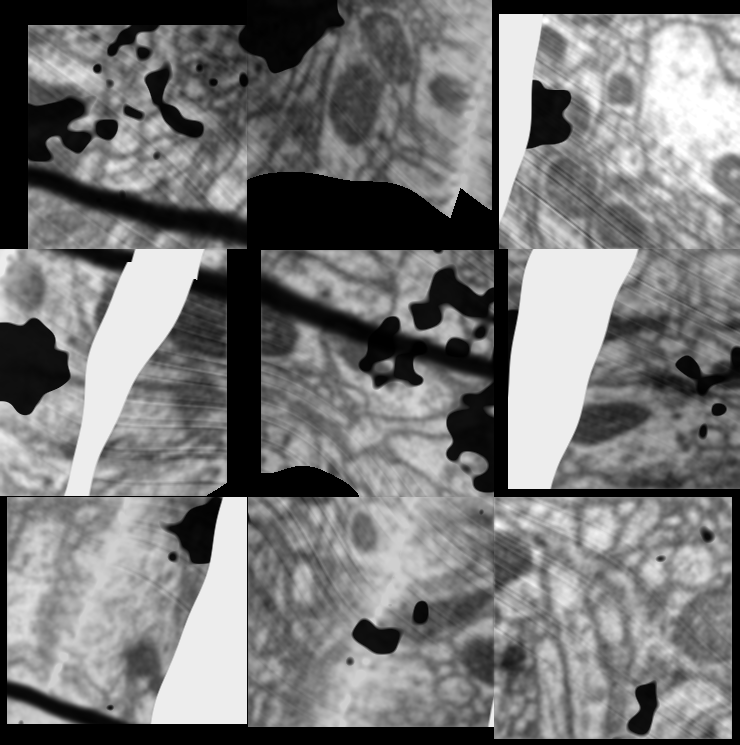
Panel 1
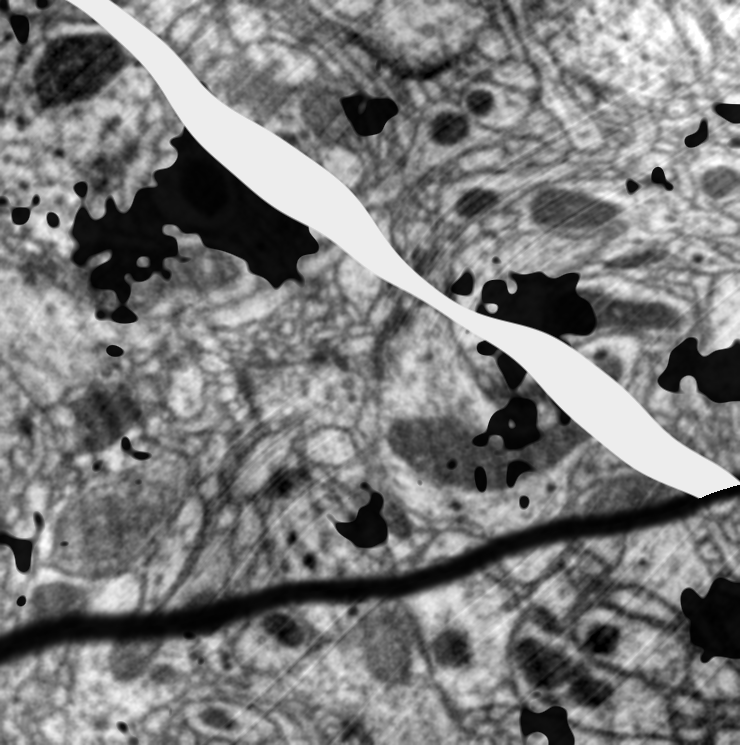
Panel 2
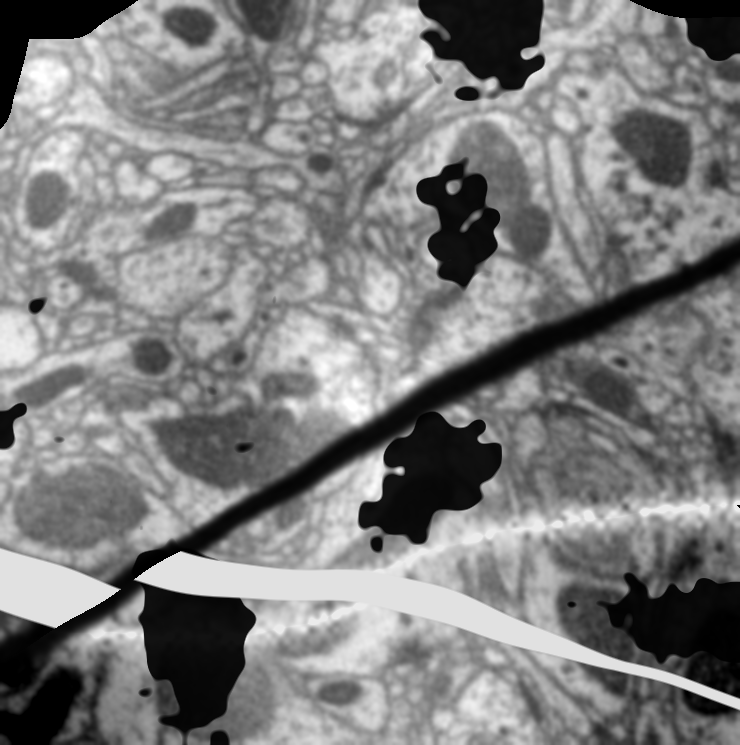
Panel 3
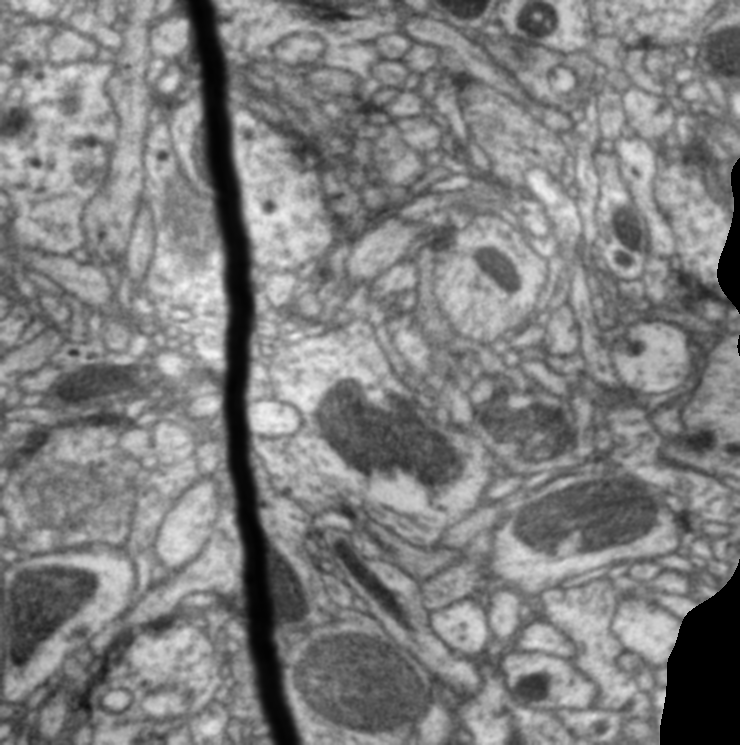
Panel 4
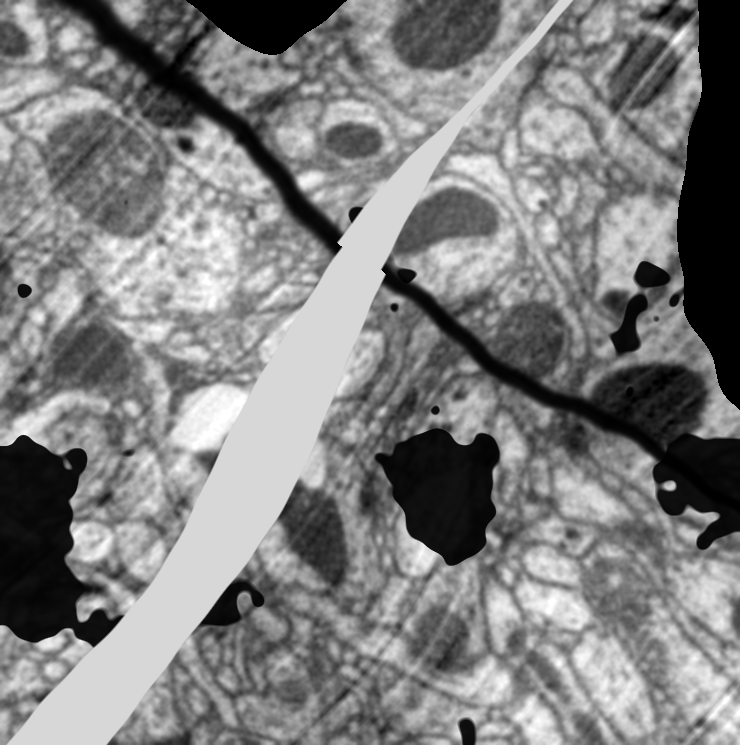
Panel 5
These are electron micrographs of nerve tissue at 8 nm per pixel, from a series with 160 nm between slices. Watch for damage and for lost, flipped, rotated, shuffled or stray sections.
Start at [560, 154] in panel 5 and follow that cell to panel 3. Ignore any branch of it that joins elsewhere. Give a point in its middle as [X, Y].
[47, 201]

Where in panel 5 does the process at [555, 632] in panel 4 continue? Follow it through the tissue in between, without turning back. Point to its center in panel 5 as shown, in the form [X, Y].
[548, 564]

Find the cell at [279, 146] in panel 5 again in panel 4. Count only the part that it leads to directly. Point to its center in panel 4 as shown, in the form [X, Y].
[403, 166]

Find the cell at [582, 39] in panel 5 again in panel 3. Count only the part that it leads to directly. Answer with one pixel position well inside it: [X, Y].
[43, 78]

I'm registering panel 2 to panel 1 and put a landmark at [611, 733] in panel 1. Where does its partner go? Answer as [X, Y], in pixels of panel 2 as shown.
[226, 275]

